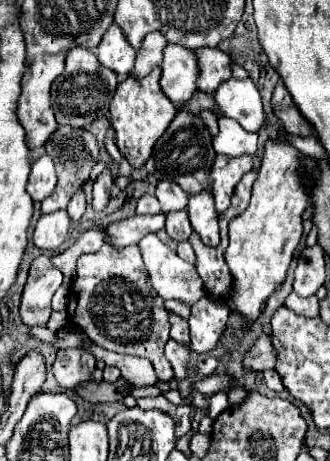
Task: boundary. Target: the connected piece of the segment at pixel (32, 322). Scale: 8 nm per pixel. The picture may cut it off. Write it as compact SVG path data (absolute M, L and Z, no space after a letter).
M47 256L33 260L21 296L21 320L27 326L45 326L51 316L51 298L63 284L63 274Z

